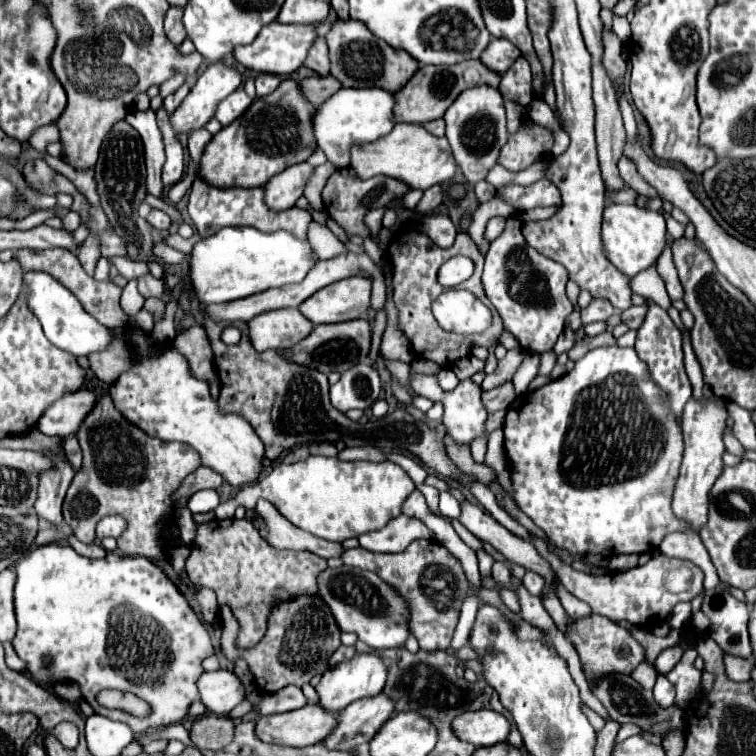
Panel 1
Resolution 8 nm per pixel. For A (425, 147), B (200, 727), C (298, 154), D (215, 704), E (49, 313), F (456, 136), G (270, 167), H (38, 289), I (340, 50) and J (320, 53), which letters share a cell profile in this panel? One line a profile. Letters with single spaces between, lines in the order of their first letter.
A
B
C G
D
E H
F
I
J

